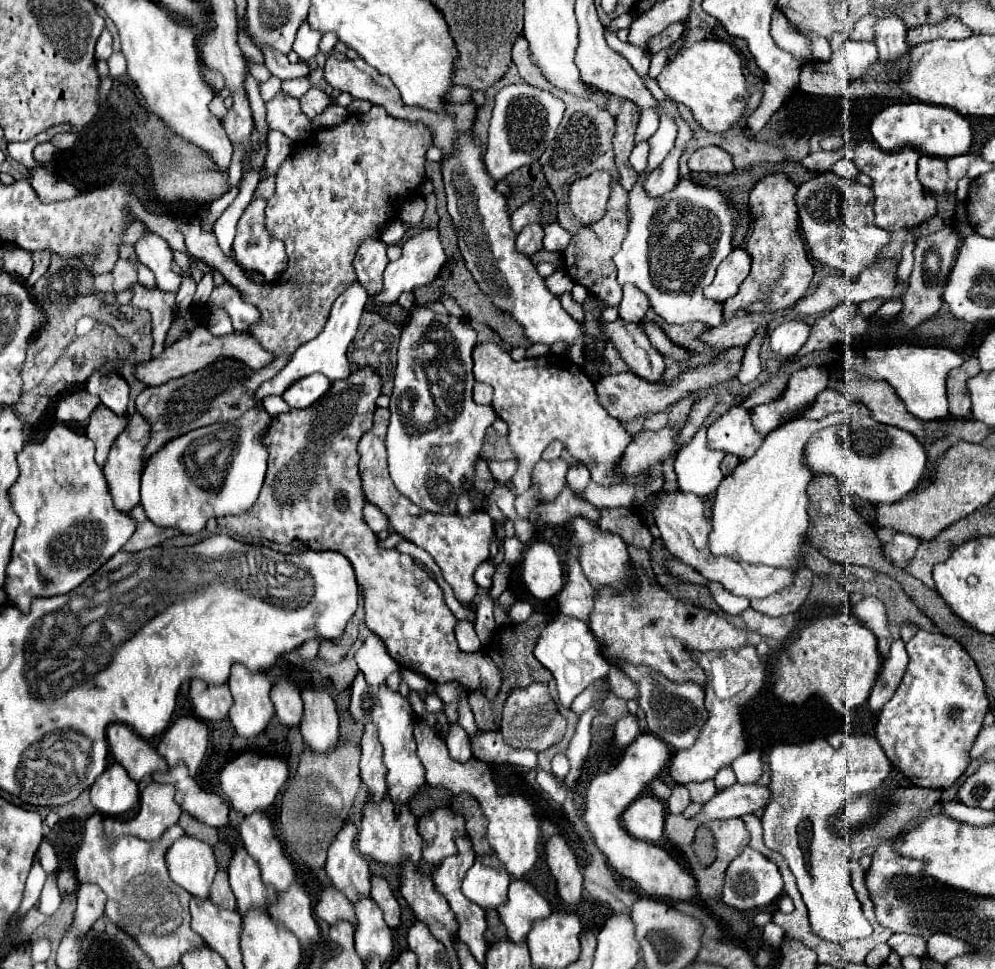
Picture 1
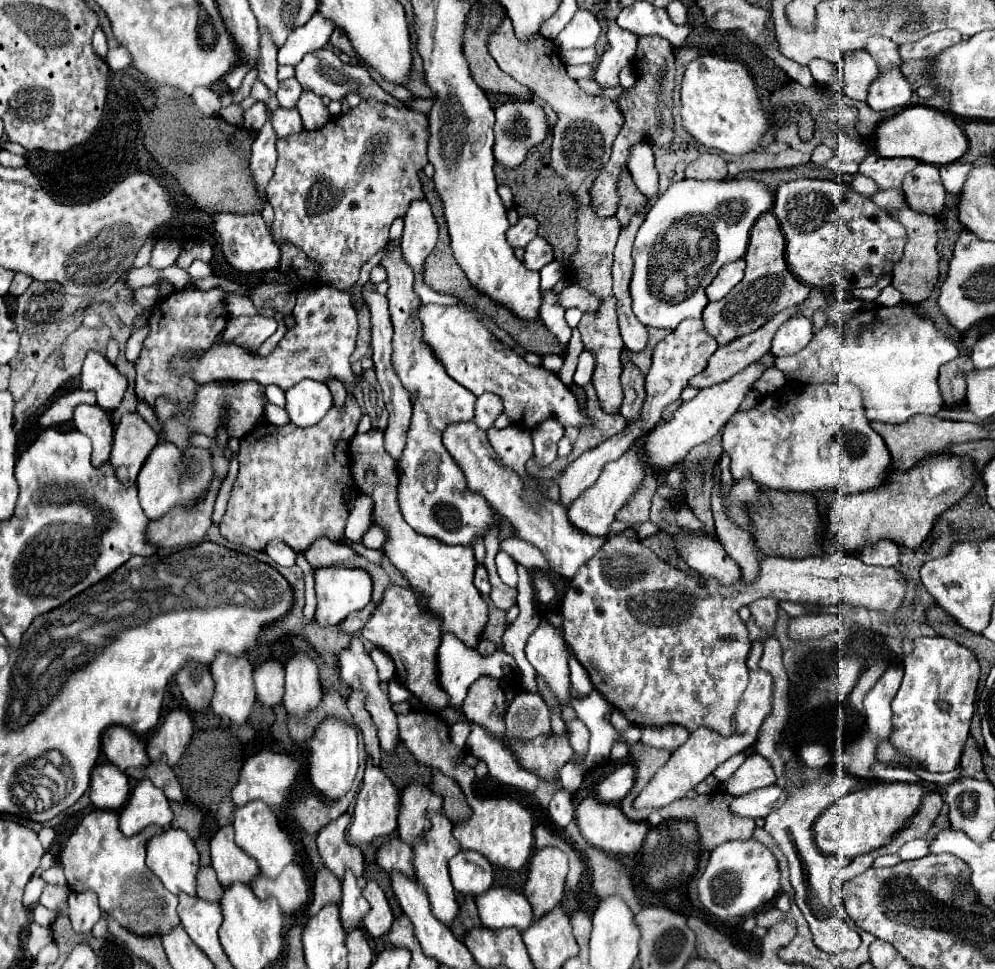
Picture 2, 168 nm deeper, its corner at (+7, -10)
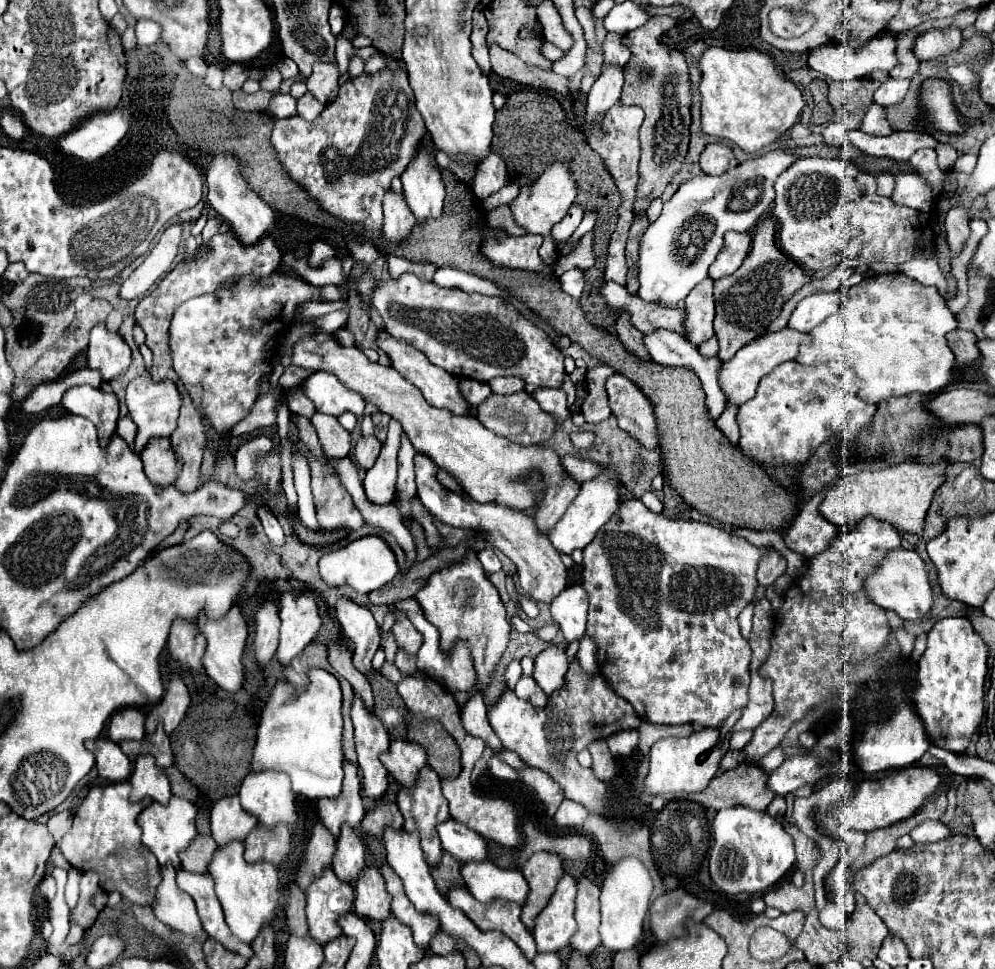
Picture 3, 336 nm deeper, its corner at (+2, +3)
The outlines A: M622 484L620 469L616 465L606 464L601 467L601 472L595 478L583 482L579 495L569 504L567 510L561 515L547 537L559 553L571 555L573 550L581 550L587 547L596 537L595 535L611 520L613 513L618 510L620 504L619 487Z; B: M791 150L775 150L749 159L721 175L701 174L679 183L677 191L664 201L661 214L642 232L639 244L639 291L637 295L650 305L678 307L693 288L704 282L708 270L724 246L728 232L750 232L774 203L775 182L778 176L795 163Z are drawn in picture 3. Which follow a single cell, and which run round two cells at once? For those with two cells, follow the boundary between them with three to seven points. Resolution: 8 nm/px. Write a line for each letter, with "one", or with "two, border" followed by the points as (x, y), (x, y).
A: one
B: one

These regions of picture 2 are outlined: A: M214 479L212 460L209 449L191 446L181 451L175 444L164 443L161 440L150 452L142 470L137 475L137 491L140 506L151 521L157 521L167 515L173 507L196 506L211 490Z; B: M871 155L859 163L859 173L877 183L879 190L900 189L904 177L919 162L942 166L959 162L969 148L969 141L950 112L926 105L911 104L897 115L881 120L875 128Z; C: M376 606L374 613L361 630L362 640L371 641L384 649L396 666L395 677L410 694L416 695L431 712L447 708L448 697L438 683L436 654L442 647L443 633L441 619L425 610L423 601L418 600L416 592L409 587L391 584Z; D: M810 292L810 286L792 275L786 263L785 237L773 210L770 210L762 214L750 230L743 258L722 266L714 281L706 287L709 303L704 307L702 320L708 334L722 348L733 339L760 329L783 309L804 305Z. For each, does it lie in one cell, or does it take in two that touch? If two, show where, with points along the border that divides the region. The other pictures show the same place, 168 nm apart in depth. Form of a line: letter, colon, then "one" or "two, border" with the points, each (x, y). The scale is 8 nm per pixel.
A: one
B: two, border (873, 150), (884, 157), (911, 157), (918, 162)
C: one
D: two, border (743, 258), (745, 266), (742, 278), (722, 298), (709, 302)

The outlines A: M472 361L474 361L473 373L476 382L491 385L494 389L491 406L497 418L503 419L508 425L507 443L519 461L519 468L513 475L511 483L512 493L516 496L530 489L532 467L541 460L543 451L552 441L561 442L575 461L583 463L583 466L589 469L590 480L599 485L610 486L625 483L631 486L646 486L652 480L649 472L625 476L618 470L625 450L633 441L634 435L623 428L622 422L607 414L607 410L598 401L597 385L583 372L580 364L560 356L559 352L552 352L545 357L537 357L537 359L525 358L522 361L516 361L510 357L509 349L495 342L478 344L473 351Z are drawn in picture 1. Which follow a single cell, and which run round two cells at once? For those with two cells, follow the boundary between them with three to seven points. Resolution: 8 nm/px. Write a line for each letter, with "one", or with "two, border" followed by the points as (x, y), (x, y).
A: one

